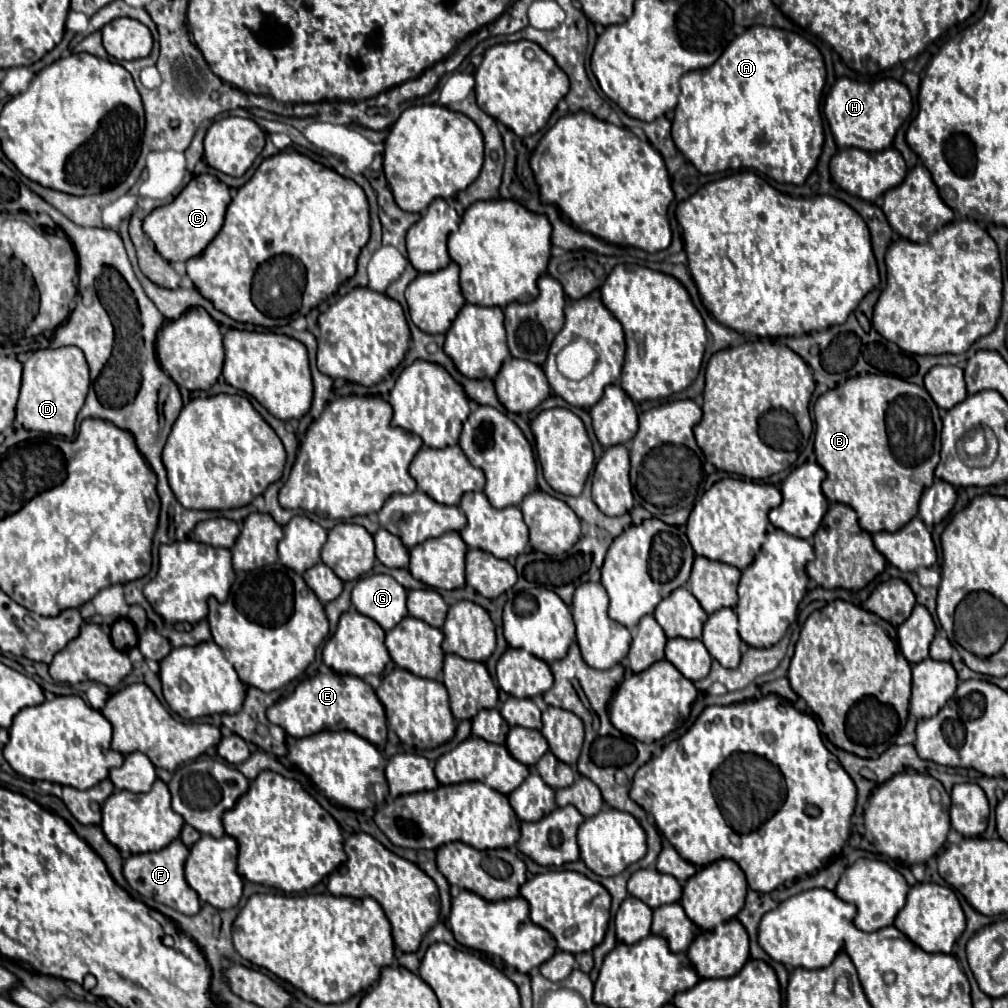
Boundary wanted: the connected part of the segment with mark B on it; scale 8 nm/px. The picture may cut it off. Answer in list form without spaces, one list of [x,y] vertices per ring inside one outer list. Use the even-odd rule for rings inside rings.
[[[888,375],[852,377],[844,385],[838,385],[836,389],[830,389],[818,397],[814,403],[814,419],[814,453],[818,465],[826,471],[826,481],[822,483],[826,499],[852,507],[858,513],[860,527],[868,533],[894,533],[902,529],[918,513],[920,495],[926,487],[932,485],[934,469],[940,461],[938,435],[926,433],[926,439],[920,439],[920,425],[930,431],[936,427],[938,431],[938,407],[926,389]]]

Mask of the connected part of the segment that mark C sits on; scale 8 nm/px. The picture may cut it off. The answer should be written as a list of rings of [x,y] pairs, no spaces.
[[[198,175],[194,177],[182,193],[168,205],[154,209],[144,219],[144,233],[154,241],[156,251],[168,261],[188,261],[190,257],[200,255],[206,245],[216,237],[222,229],[224,213],[230,203],[230,189],[212,175]]]

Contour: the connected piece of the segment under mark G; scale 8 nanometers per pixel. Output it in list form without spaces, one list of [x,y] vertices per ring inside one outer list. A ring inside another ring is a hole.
[[[390,575],[358,579],[352,591],[352,605],[358,613],[374,619],[384,631],[390,631],[408,615],[406,589]]]

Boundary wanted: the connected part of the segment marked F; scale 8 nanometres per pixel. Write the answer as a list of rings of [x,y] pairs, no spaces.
[[[176,839],[168,847],[154,851],[154,853],[140,853],[140,855],[130,855],[124,861],[124,877],[130,883],[134,891],[138,891],[144,897],[152,897],[158,903],[164,903],[184,915],[196,915],[200,911],[200,897],[198,893],[186,883],[184,877],[184,861],[188,857],[188,847]]]

